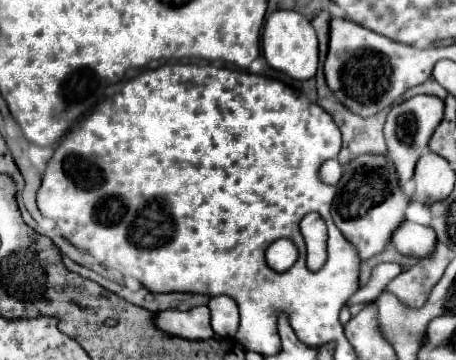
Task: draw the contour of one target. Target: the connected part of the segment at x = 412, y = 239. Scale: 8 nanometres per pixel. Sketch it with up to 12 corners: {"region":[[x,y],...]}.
{"region":[[405,221],[391,243],[403,255],[435,253],[431,227]]}

